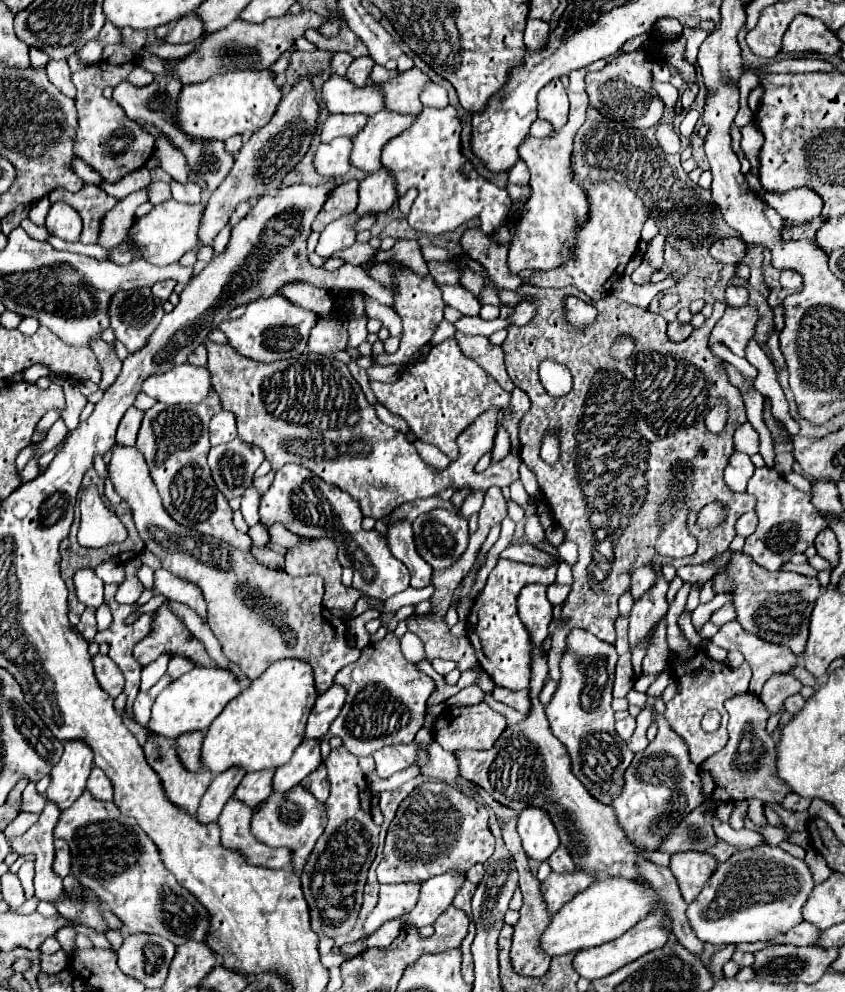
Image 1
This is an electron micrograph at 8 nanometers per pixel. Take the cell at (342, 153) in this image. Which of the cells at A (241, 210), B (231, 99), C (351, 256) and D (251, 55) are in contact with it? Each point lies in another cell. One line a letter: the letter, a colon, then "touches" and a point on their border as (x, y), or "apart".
A: apart
B: apart
C: apart
D: apart

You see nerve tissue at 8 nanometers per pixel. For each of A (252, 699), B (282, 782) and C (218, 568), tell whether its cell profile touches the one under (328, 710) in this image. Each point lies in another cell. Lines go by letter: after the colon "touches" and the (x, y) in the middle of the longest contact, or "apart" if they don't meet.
A: touches (308, 715)
B: touches (313, 739)
C: touches (327, 688)

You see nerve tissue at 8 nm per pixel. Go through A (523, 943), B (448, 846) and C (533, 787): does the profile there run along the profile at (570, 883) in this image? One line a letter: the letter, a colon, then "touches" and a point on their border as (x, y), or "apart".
A: touches (544, 900)
B: apart
C: touches (586, 869)

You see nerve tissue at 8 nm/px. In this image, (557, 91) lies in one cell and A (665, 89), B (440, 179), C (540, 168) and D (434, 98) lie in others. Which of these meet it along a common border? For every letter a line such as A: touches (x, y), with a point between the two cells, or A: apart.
A: apart
B: apart
C: touches (568, 112)
D: apart

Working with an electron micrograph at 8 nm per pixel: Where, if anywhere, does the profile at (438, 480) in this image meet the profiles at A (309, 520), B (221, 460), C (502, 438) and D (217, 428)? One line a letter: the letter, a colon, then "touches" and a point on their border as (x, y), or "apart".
A: touches (326, 482)
B: touches (252, 445)
C: touches (494, 437)
D: touches (235, 419)

